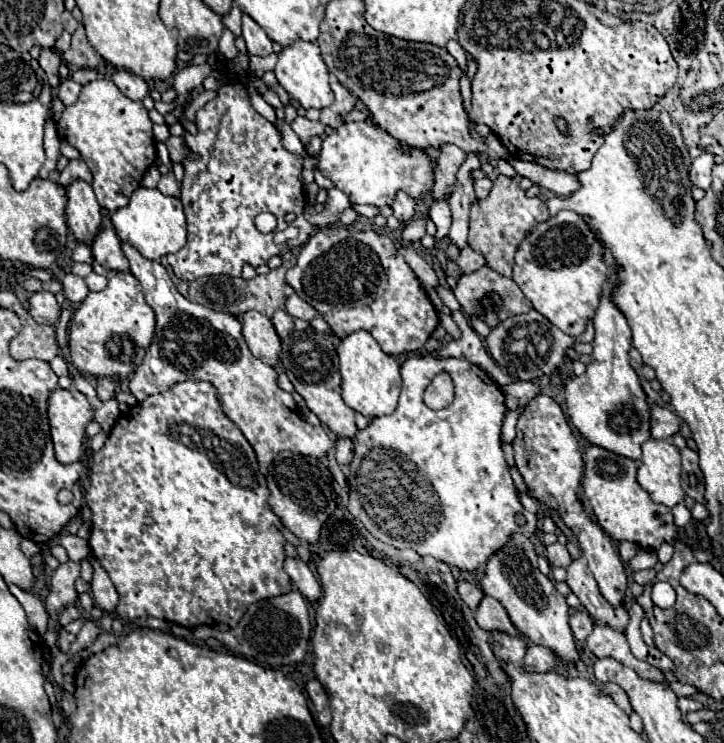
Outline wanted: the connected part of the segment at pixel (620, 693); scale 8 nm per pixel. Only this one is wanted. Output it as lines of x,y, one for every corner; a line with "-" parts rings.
608,682
606,686
604,686
604,692
608,692
612,698
614,698
614,702
626,712
626,714
632,714
632,706
630,706
630,700
628,700
628,694
618,686
618,684
612,684
612,682

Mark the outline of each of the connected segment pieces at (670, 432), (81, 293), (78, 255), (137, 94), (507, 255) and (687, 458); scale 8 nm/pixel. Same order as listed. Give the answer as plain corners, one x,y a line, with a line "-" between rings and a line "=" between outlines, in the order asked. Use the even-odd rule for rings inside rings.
652,404
652,428
650,428
652,438
666,440
666,438
678,434
680,426
682,426
682,420
676,412
=
72,272
66,274
62,286
64,286
64,294
66,294
66,298
68,298
70,302
74,302
74,304
78,304
80,300
84,300
84,296
88,294
88,286
86,286
84,278
80,278
80,276
72,274
=
82,243
76,245
76,247
72,252
71,259
73,262
89,263
89,264
91,264
94,261
91,249
=
114,70
112,80
120,88
120,92
124,92
132,100
142,100
150,92
148,84
140,76
136,76
136,74
128,72
128,70
=
498,176
492,184
490,194
484,200
476,200
470,206
470,238
468,246
486,258
486,266
502,276
512,276
514,254
520,240
540,222
548,220
548,208
540,198
528,198
518,188
514,178
=
690,448
680,450
682,454
682,488
684,492
696,500
696,502
706,502
704,500
704,474
698,466
698,454

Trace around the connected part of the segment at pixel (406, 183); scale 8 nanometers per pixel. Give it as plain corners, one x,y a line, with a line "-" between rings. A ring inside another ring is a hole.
368,120
344,122
322,142
320,172
344,190
352,204
374,204
378,208
390,206
392,196
400,188
412,192
412,196
420,200
434,184
434,162
424,150
408,148
412,152
412,156
408,156
400,146
404,144

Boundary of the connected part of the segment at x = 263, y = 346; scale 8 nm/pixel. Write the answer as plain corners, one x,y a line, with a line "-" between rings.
252,310
252,312
246,312
244,316
240,316
240,322
242,322
242,334
248,342
250,352
264,364
278,366
280,338
278,338
270,318

